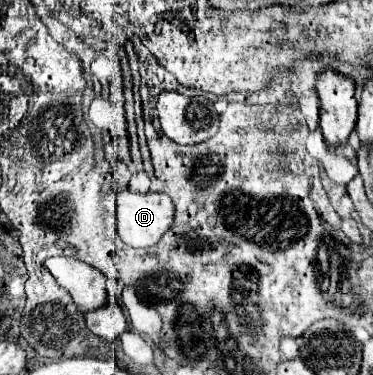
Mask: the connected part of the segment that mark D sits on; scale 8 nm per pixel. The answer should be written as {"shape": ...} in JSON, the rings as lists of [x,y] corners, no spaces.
{"shape":[[[130,190],[118,192],[116,194],[116,204],[118,204],[118,232],[124,244],[134,246],[134,248],[148,248],[154,246],[164,232],[172,228],[174,222],[174,204],[166,194],[134,194]]]}

